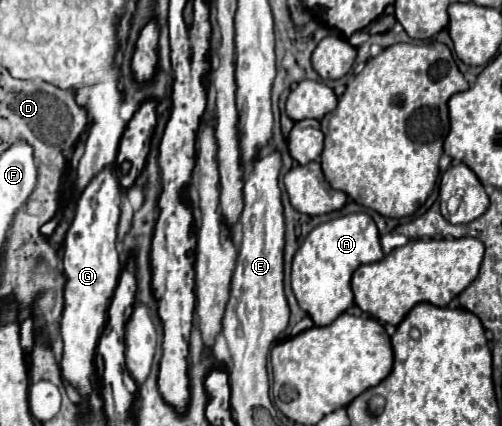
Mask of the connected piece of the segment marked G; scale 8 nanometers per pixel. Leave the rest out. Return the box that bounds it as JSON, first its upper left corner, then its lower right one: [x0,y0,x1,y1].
[61,166,121,404]

